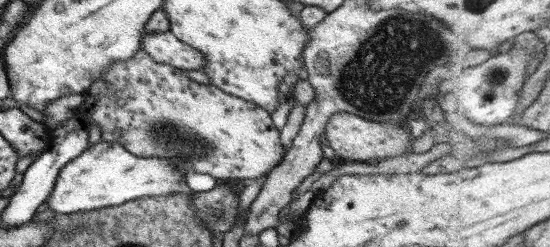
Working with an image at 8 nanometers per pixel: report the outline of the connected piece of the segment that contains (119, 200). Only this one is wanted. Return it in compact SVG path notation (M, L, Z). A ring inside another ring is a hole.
M101 142L62 167L50 198L44 203L46 209L56 213L72 214L120 206L142 197L170 196L170 193L186 193L190 197L194 190L169 159L137 156L121 143Z

